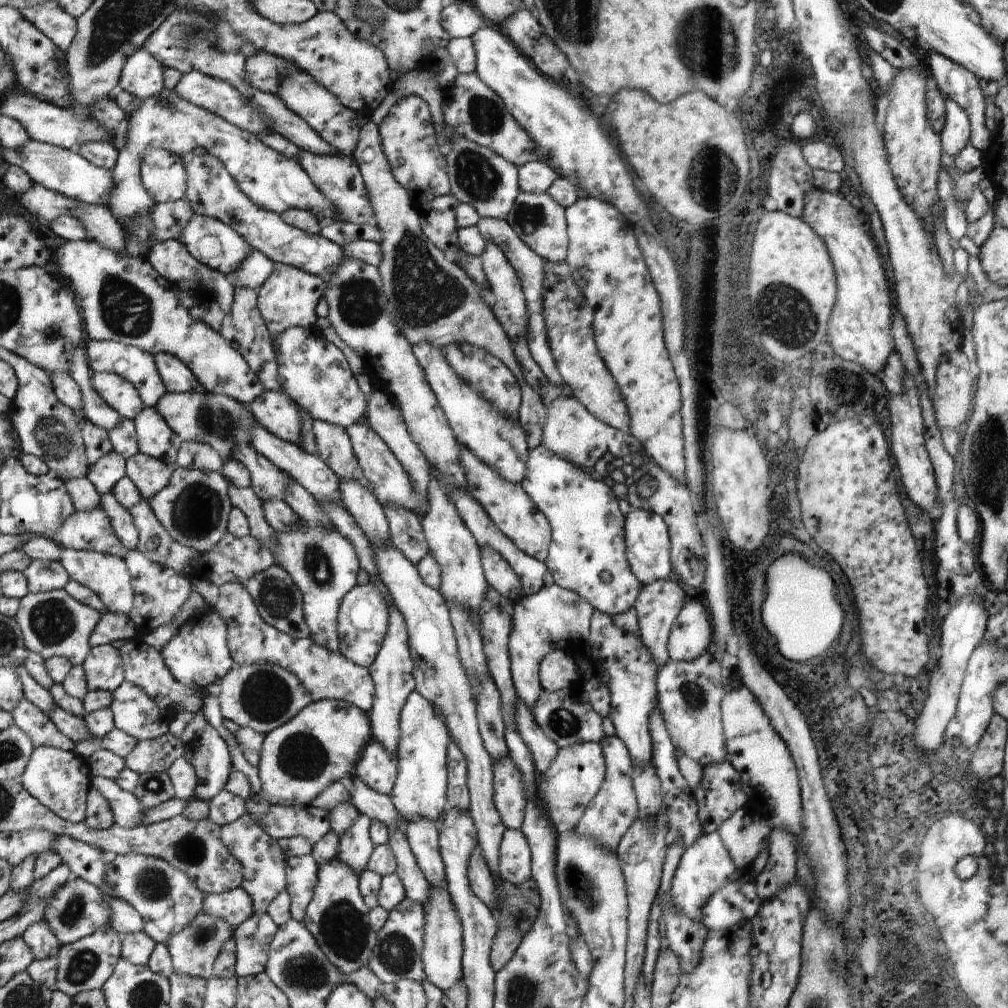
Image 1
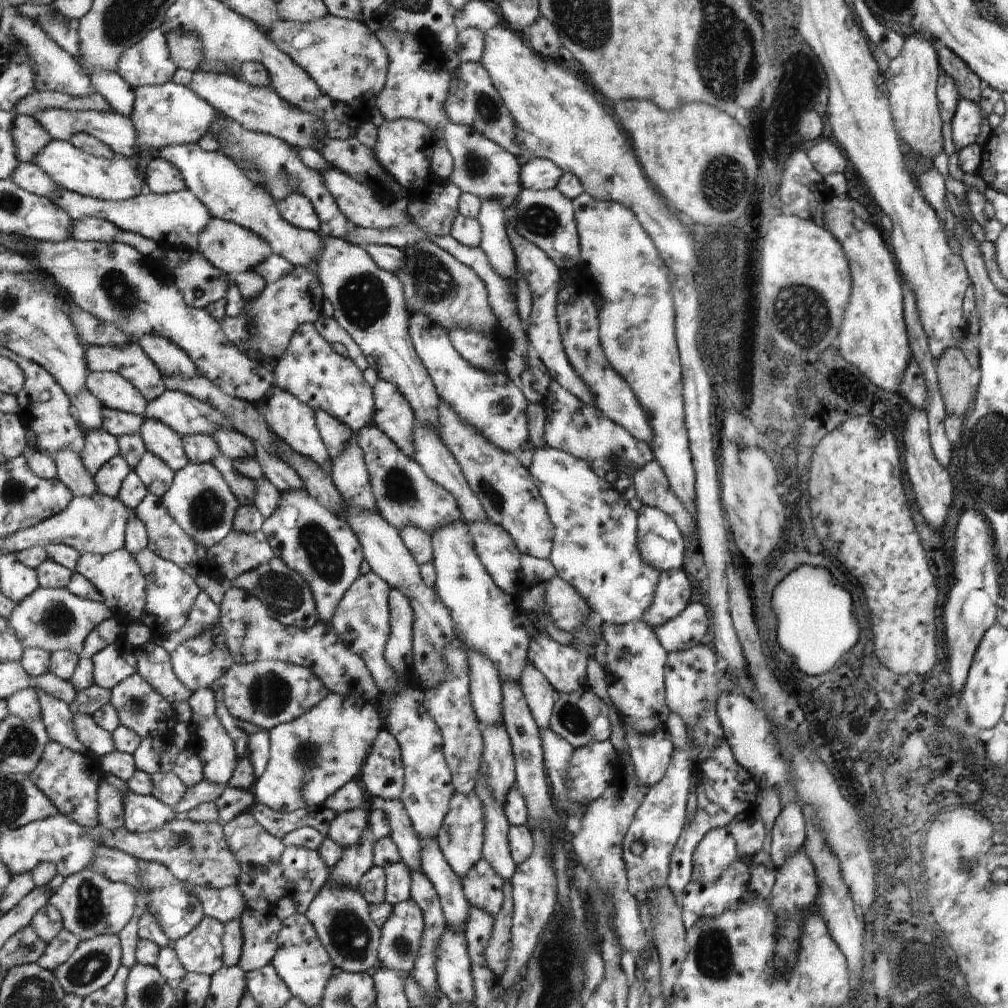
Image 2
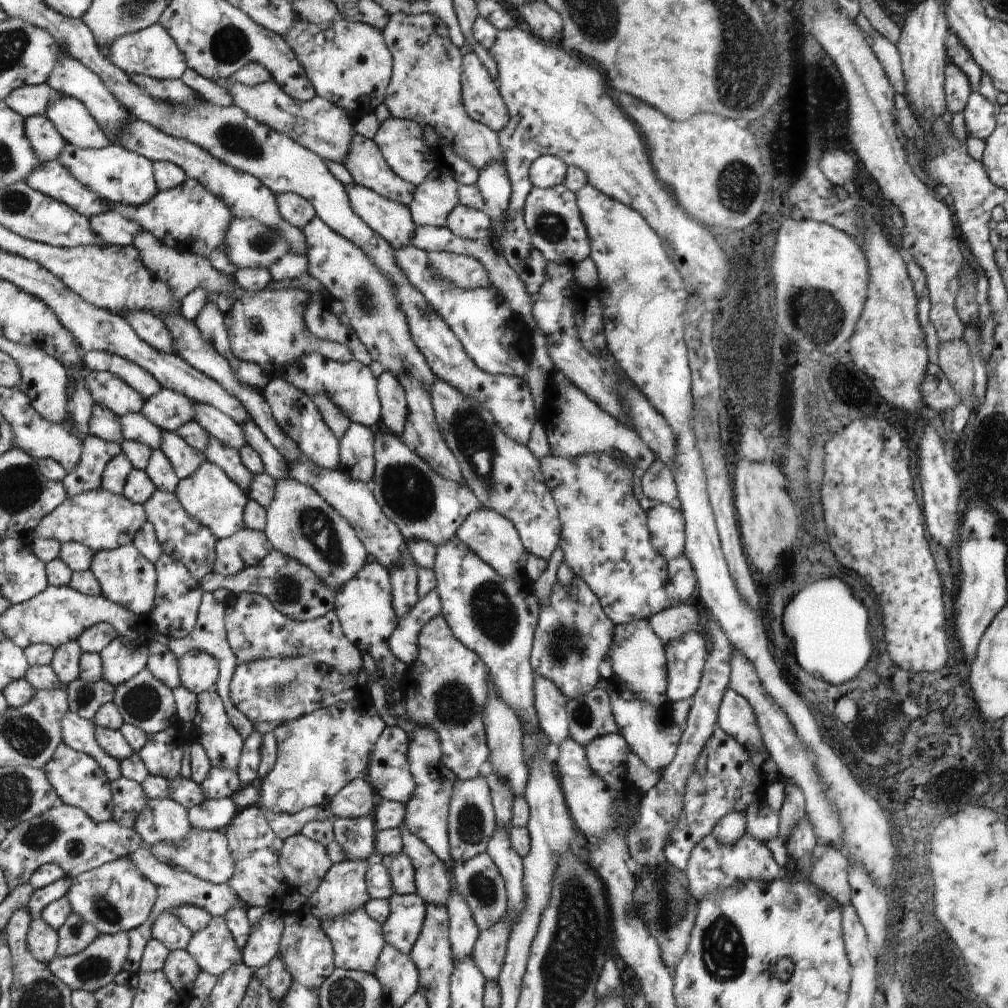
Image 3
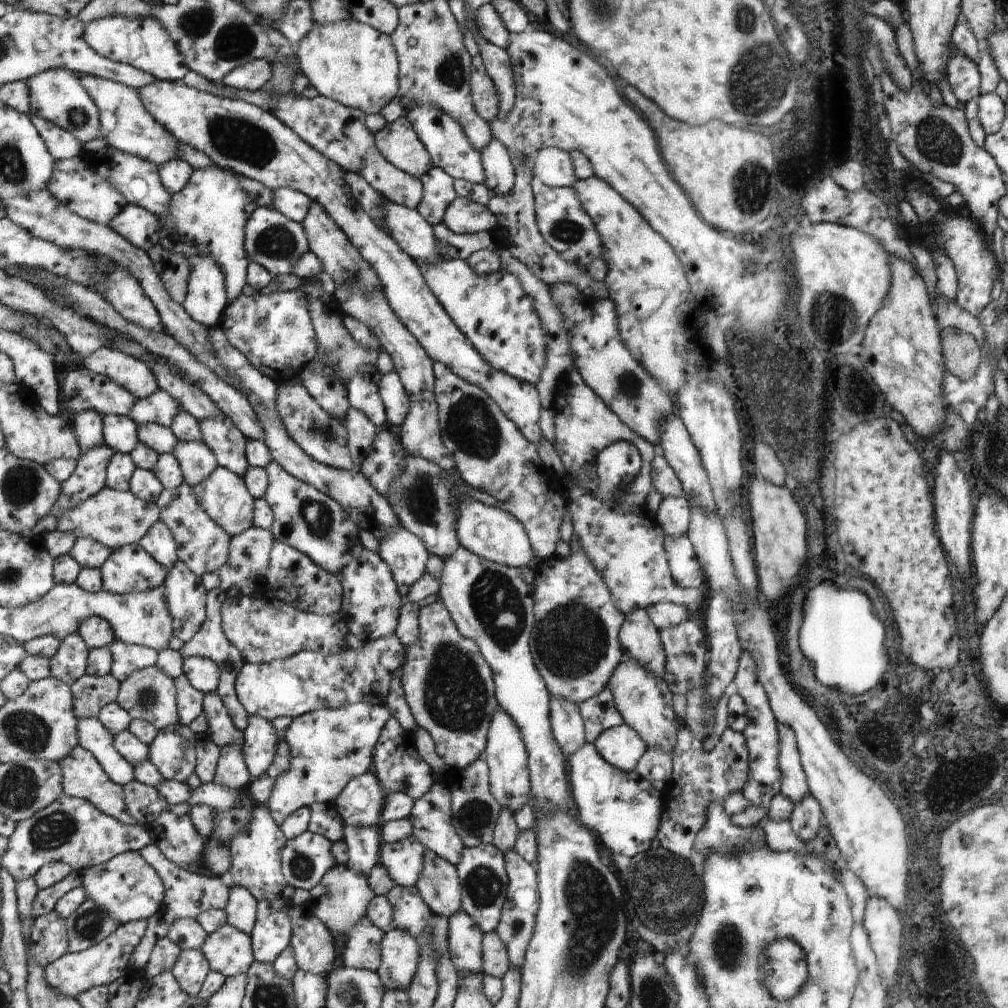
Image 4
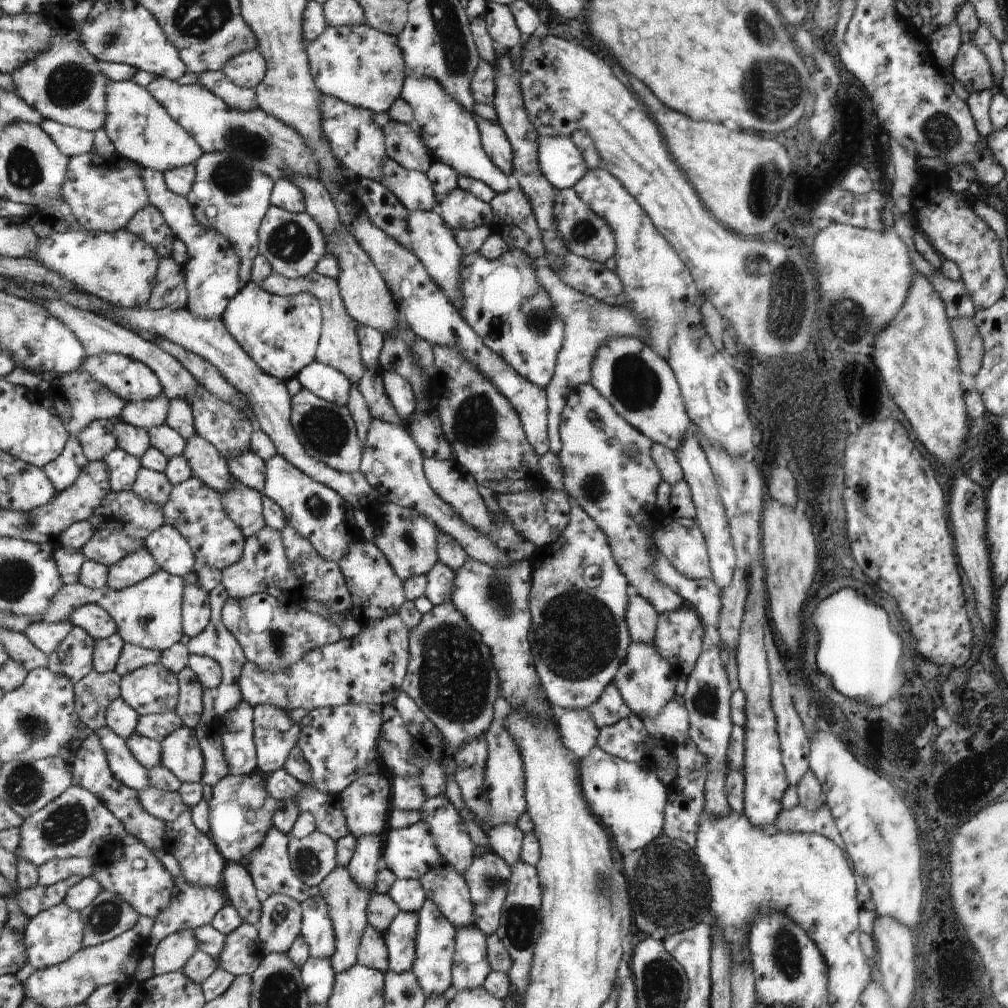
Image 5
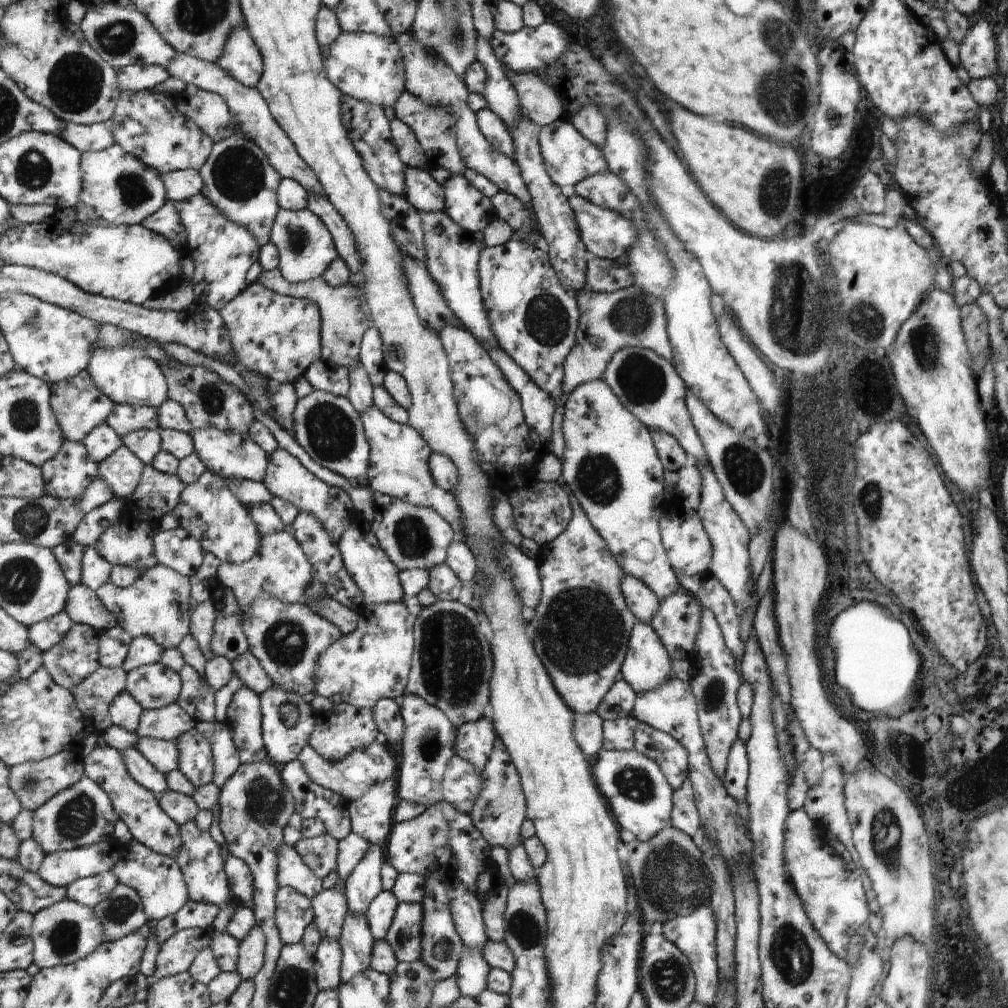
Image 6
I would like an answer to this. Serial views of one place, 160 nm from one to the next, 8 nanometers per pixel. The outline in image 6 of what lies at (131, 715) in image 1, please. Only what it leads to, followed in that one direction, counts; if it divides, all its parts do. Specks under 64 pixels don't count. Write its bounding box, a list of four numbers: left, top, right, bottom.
[126,662,182,710]

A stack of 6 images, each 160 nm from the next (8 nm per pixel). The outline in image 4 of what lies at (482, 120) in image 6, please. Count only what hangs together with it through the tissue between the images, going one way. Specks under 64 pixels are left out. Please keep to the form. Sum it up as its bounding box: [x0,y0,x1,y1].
[481,139,516,195]

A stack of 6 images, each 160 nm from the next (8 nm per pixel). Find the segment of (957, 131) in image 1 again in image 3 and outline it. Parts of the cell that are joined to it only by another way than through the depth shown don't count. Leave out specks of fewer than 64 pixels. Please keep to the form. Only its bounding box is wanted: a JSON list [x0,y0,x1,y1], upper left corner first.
[963,91,996,141]

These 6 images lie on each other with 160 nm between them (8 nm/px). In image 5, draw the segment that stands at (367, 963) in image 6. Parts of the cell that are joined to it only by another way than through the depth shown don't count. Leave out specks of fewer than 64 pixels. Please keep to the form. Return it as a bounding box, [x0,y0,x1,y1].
[319,866,372,973]

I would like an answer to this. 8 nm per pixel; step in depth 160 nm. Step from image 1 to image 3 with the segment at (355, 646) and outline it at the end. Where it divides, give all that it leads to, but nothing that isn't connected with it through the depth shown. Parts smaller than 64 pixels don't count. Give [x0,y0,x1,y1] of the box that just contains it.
[335,561,409,684]

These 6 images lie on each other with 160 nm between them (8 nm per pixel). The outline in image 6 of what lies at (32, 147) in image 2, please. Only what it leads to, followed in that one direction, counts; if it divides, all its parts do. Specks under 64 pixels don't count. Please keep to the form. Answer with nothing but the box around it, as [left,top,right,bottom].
[61,122,114,153]

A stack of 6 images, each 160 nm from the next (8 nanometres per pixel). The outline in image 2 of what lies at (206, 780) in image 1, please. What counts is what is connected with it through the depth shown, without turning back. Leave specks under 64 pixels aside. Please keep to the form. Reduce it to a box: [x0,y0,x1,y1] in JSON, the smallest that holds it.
[189,687,239,786]

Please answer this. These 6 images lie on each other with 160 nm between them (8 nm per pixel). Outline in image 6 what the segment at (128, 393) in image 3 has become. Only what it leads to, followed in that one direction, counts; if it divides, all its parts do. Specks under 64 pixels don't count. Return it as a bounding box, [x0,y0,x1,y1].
[54,371,116,442]

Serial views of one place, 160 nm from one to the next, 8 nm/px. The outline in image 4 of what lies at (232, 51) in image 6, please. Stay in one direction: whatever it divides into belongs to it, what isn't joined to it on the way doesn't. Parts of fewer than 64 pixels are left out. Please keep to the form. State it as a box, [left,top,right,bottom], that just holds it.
[223,59,274,91]

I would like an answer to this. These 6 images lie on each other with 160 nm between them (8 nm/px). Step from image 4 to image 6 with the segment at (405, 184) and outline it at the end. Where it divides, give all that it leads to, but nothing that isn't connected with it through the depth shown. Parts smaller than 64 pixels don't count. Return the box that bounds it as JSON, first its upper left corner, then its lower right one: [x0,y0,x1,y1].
[405,168,445,213]

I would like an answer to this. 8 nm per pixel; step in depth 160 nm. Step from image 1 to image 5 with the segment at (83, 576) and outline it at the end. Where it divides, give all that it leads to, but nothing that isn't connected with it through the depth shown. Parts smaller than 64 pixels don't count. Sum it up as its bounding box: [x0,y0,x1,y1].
[107,547,158,590]

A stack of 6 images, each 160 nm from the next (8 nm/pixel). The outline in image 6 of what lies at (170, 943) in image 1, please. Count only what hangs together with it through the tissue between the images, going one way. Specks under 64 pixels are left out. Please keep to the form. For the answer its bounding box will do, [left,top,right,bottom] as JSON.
[236,925,268,981]

